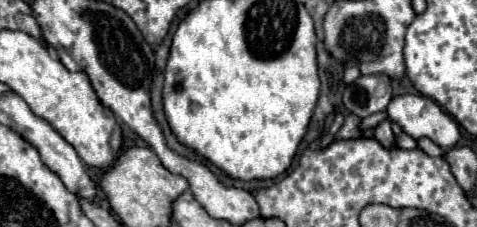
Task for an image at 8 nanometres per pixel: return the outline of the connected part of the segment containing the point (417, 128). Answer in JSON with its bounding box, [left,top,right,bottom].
[388,94,460,148]

